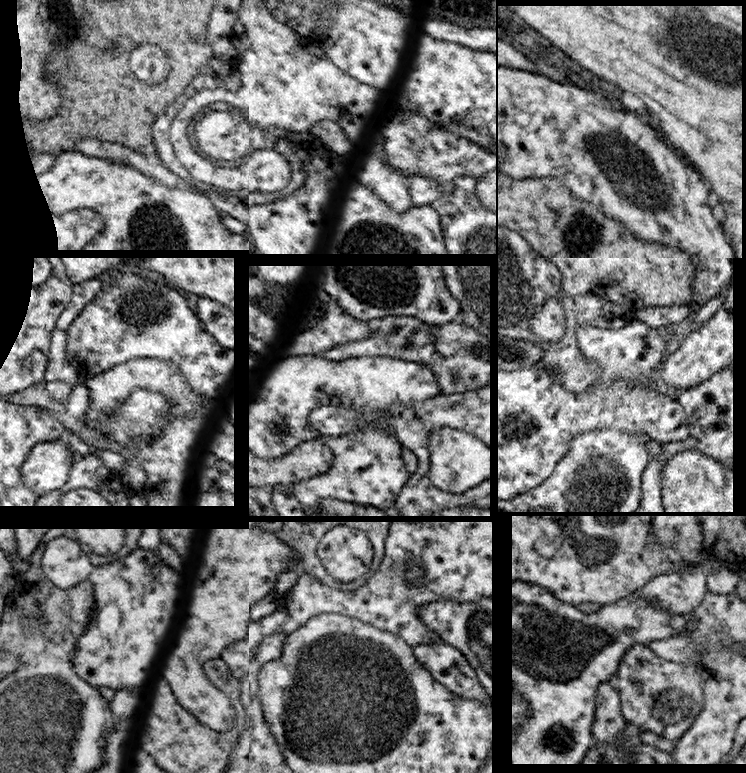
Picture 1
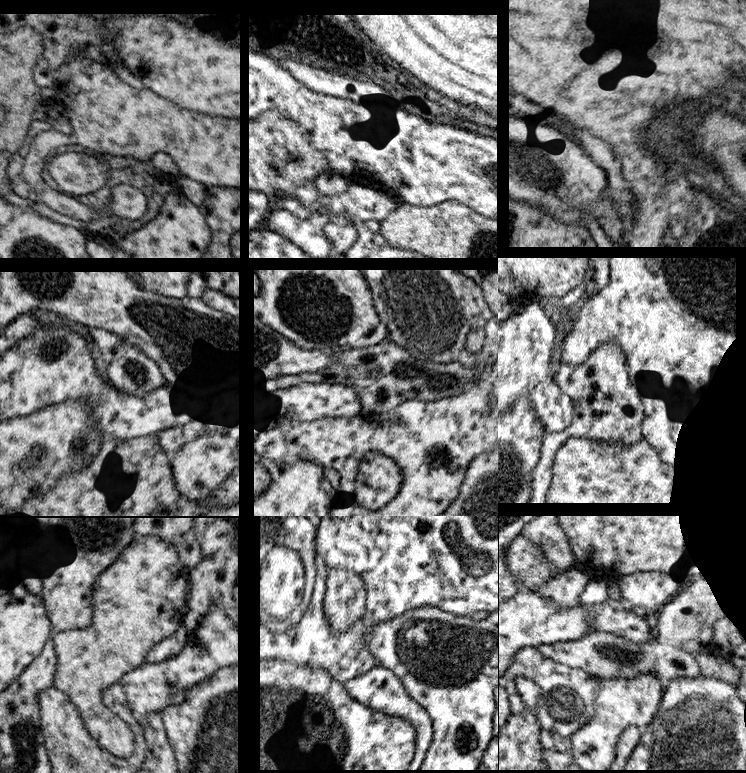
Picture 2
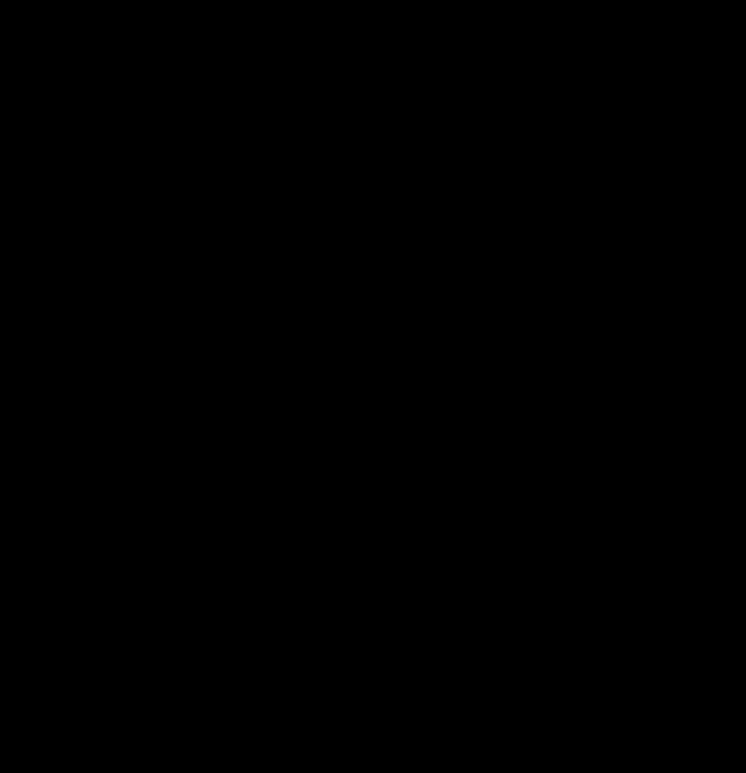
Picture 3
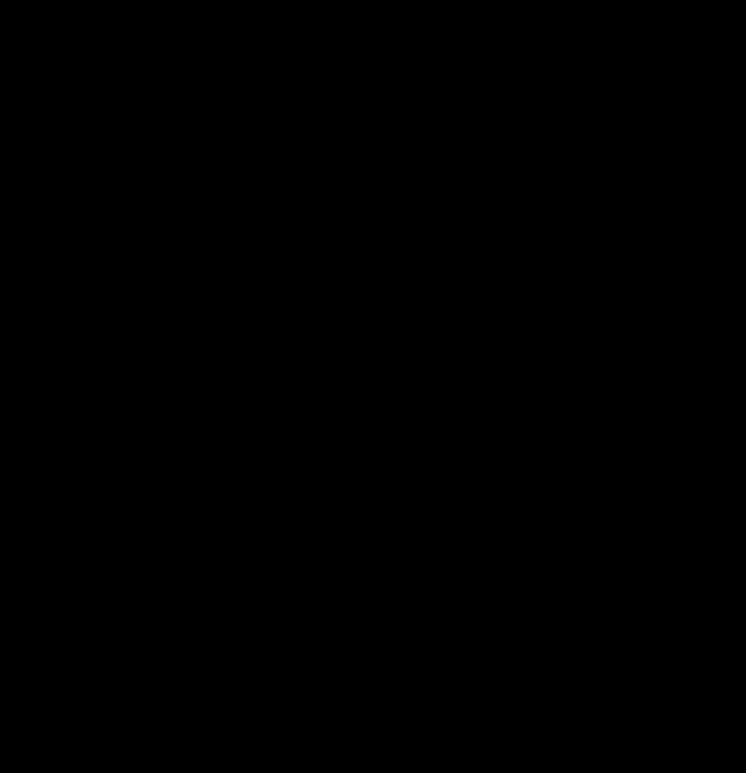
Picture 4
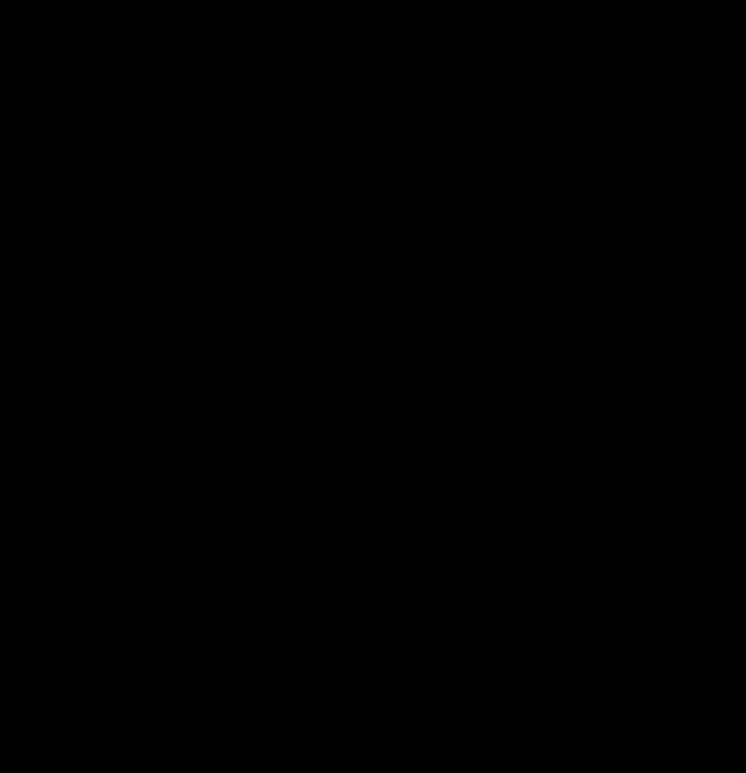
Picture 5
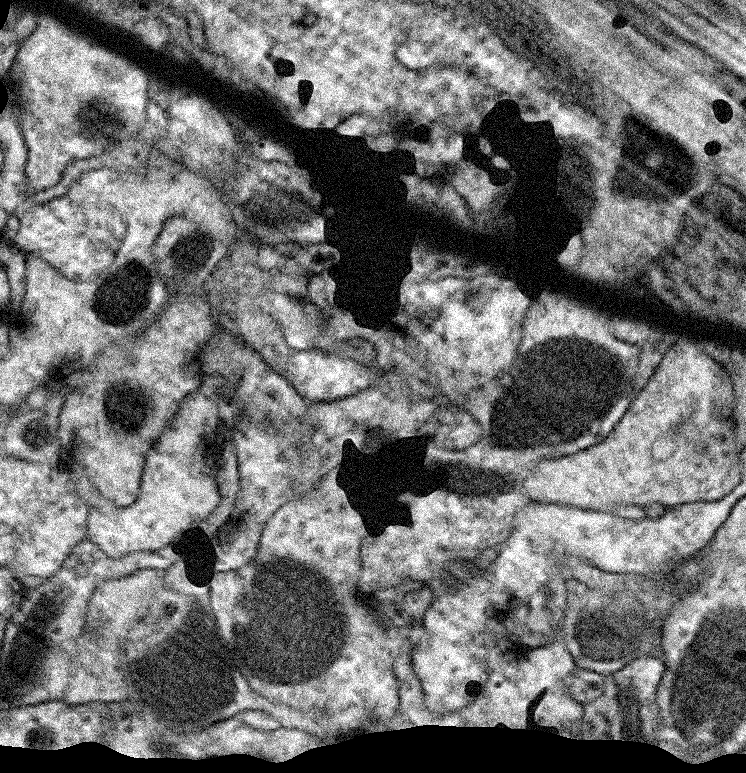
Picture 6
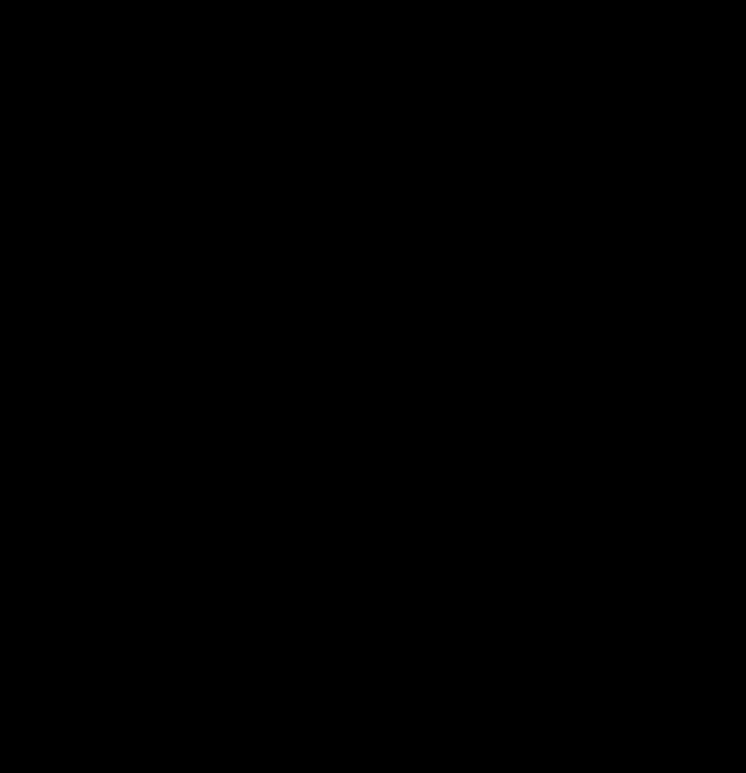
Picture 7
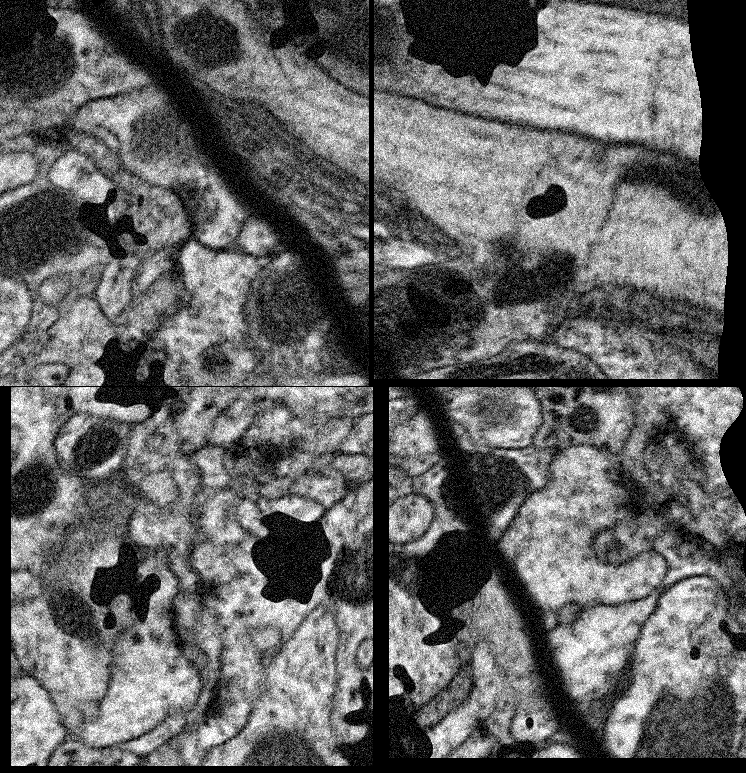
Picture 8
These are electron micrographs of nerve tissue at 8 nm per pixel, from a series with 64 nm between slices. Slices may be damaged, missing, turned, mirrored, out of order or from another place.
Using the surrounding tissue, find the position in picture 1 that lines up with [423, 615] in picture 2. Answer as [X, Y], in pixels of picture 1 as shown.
[522, 597]

